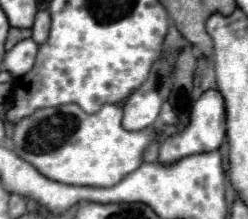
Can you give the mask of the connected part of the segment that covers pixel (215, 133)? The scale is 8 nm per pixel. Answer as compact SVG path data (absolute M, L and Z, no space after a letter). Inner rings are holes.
M208 89L194 101L192 113L190 113L190 125L186 127L186 131L182 135L172 135L164 139L164 143L160 145L160 163L168 165L194 153L214 151L222 145L224 137L226 137L226 103L218 89Z

